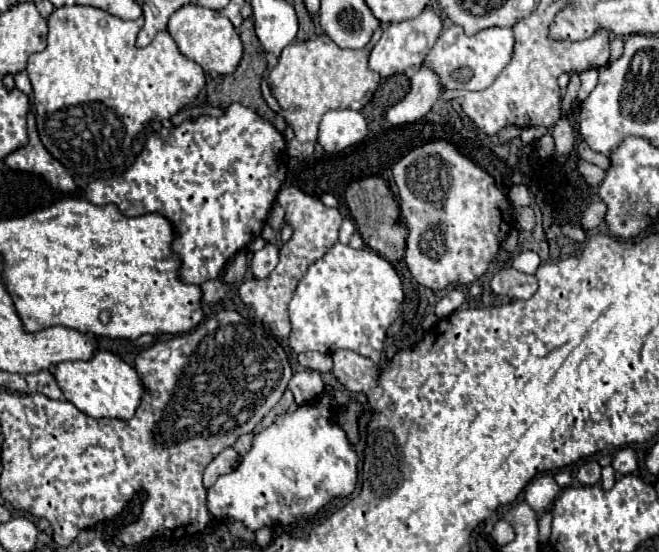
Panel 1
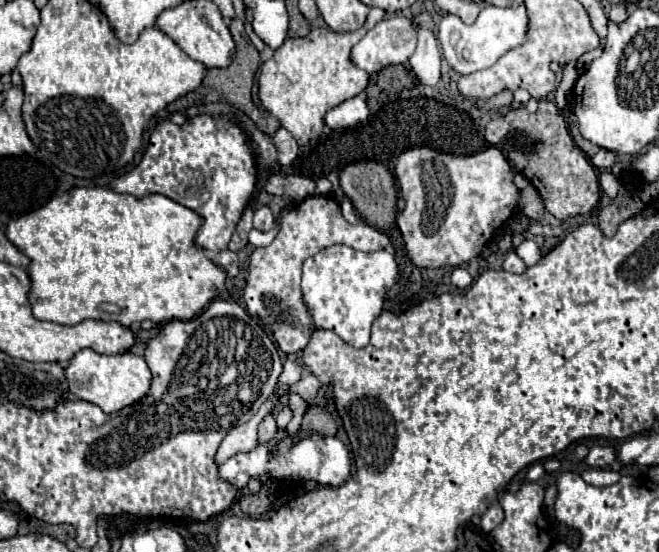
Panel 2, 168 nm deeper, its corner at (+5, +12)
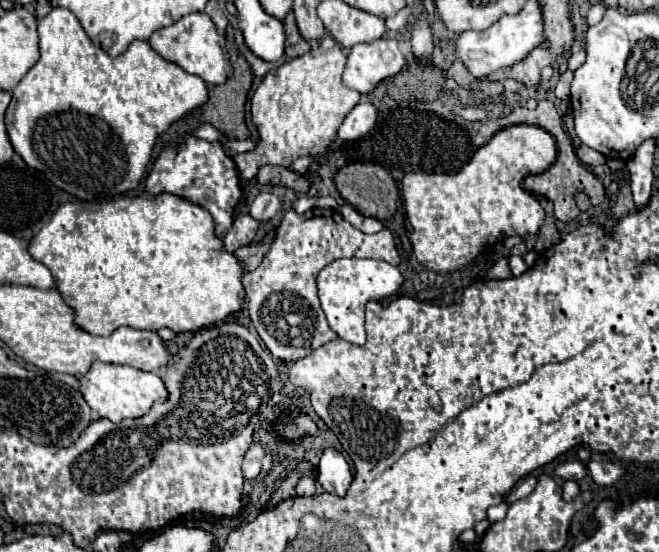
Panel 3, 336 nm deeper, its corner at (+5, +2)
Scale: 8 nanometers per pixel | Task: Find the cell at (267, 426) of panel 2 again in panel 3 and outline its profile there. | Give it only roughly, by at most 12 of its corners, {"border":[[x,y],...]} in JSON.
{"border":[[252,444],[244,456],[244,476],[254,480],[260,476],[264,448]]}

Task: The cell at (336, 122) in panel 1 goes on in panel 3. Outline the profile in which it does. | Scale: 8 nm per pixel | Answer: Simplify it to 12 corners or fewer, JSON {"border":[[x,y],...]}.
{"border":[[362,100],[344,118],[338,138],[364,138],[376,122],[376,108]]}

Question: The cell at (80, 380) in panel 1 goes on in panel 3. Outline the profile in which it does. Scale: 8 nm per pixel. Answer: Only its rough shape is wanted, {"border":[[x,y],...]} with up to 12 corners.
{"border":[[94,362],[80,394],[118,424],[166,398],[154,372]]}

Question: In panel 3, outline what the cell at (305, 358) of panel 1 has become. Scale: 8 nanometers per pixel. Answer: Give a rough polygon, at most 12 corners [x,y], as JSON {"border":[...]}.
{"border":[[286,210],[270,252],[242,278],[274,358],[336,338],[316,274],[338,258],[400,262],[388,228],[338,210]]}

